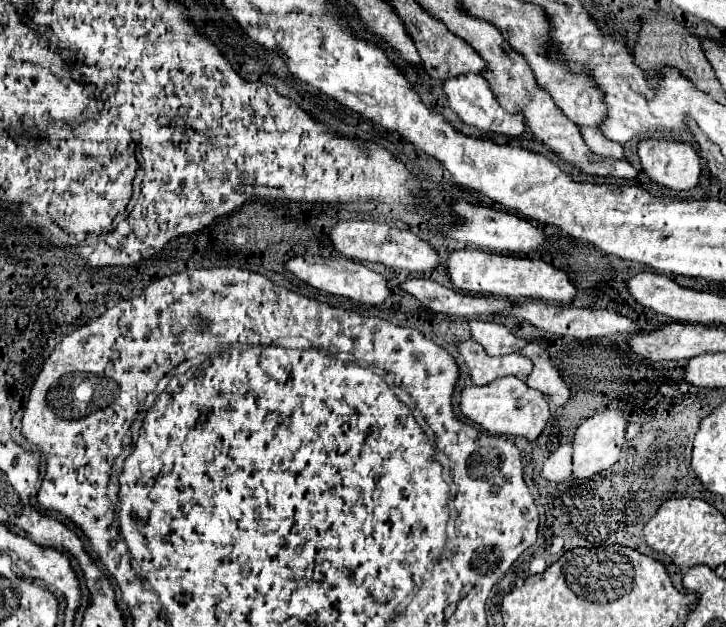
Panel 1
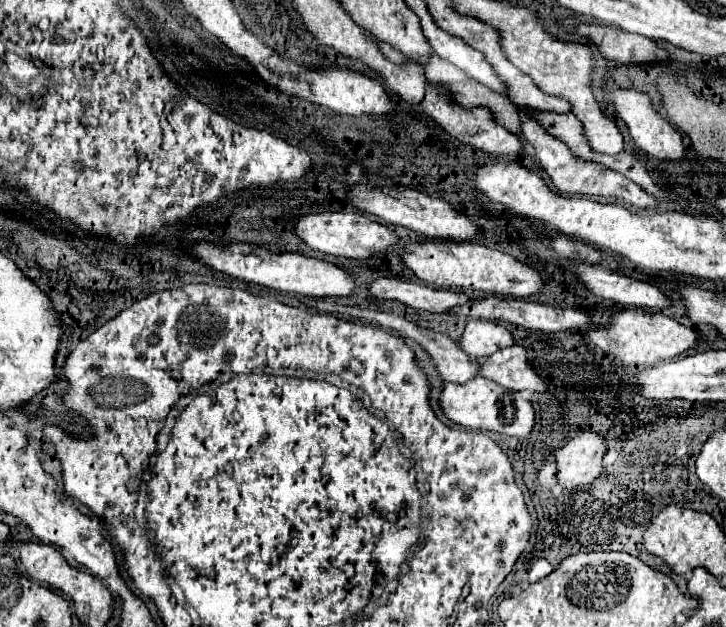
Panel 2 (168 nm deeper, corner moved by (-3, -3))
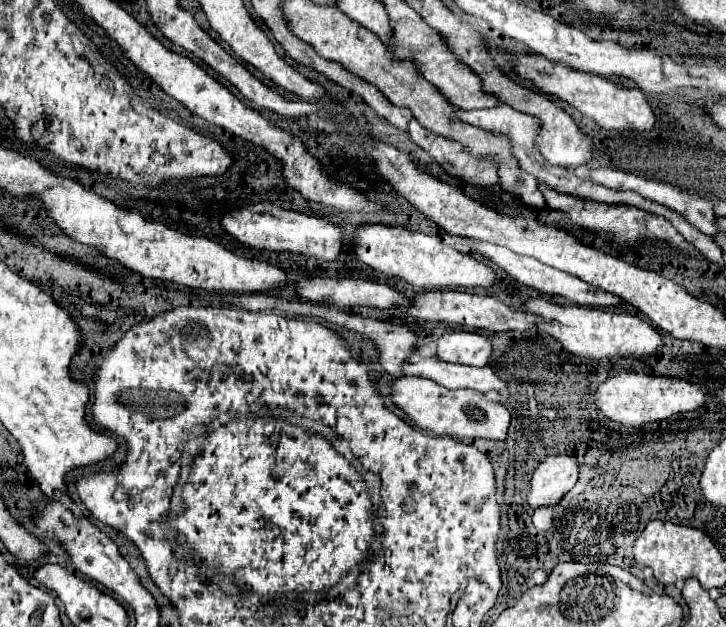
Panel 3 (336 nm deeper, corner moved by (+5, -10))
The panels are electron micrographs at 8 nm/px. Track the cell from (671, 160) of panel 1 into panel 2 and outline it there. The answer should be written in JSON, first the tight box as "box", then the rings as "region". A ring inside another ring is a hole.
{"box":[612,89,686,163],"region":[[[616,89],[612,93],[612,103],[614,103],[614,109],[616,109],[618,117],[626,121],[634,143],[646,155],[654,155],[658,161],[668,161],[668,163],[684,161],[684,157],[686,157],[684,137],[664,117],[660,117],[658,111],[654,111],[650,99],[644,93],[638,93],[634,89]]]}

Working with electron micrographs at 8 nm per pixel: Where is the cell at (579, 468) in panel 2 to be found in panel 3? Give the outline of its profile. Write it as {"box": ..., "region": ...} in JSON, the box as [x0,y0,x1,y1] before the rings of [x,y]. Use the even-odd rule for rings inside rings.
{"box":[528,454,578,508],"region":[[[560,454],[546,458],[534,472],[530,480],[528,504],[530,508],[556,506],[564,494],[568,494],[576,484],[578,464],[572,456]]]}

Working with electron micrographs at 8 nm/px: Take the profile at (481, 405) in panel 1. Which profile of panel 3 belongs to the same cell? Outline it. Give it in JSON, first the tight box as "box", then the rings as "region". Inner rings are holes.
{"box":[390,378,510,440],"region":[[[394,378],[390,386],[390,396],[394,406],[404,410],[410,420],[432,434],[452,436],[452,438],[488,438],[506,440],[510,426],[510,412],[498,404],[490,402],[484,394],[476,390],[446,390],[444,386],[426,378]]]}

